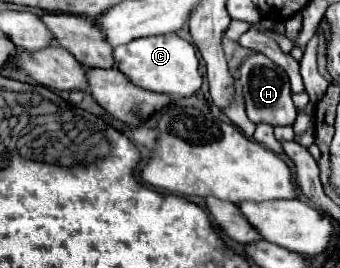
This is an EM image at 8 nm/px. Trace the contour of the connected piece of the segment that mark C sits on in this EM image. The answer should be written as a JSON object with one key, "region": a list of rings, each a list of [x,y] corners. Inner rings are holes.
{"region":[[[176,34],[148,36],[148,38],[138,38],[134,42],[128,42],[124,46],[116,46],[114,58],[116,58],[116,68],[120,72],[124,72],[134,84],[152,92],[162,92],[170,96],[192,96],[202,86],[196,48]]]}

